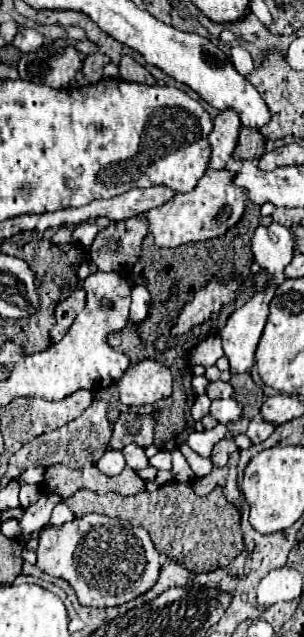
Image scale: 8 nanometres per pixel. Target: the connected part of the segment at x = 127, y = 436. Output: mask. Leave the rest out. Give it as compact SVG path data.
M123 412L113 424L113 436L109 448L123 450L127 444L139 444L147 448L153 444L153 416L141 416L135 412Z

